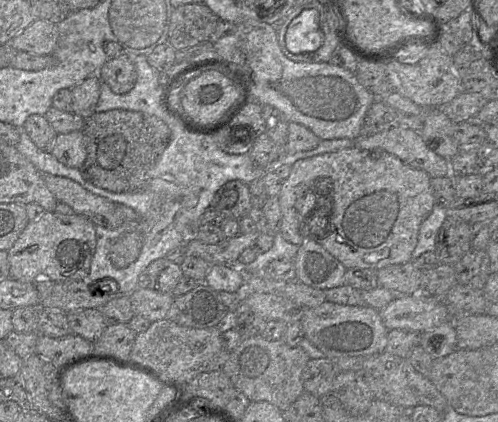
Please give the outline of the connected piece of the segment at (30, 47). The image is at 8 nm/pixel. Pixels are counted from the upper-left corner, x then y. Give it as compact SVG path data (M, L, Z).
M35 19L8 43L16 51L35 55L52 55L56 48L58 31L56 24Z

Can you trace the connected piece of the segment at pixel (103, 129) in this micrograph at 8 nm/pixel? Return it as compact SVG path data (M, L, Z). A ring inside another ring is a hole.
M112 109L84 118L86 157L78 168L88 184L111 193L136 193L145 188L160 155L167 147L171 130L156 116L141 111Z

